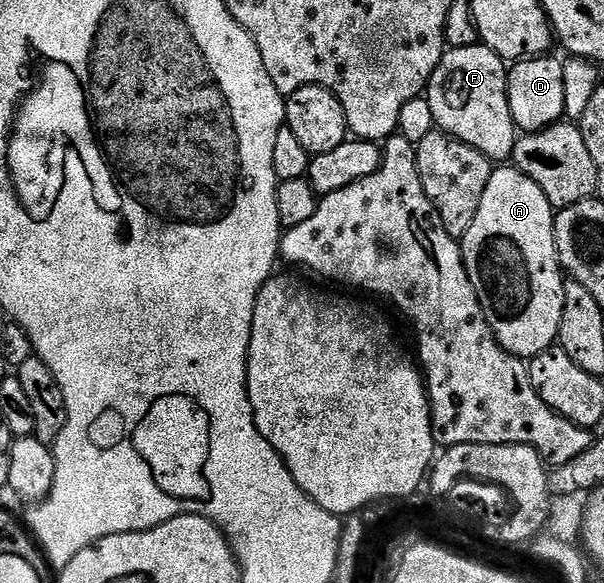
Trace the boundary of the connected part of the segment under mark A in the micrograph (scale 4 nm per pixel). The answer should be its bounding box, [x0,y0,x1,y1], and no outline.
[460,165,566,361]

